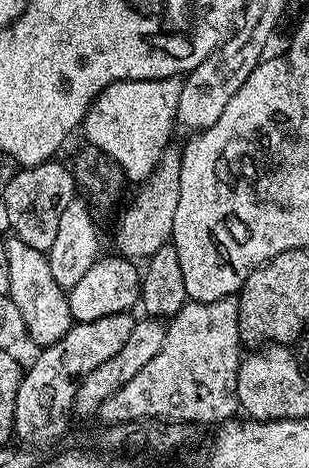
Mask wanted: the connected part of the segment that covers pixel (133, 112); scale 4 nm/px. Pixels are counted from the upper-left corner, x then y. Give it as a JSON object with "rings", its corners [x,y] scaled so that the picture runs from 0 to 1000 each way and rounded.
{"rings":[[[531,167],[524,173],[505,171],[440,171],[437,175],[369,175],[350,186],[346,192],[327,192],[317,199],[317,212],[291,224],[291,235],[272,254],[272,280],[278,278],[275,301],[294,312],[324,316],[324,325],[337,325],[350,333],[362,333],[362,342],[375,342],[375,350],[388,350],[388,359],[408,368],[411,382],[427,391],[443,393],[469,391],[482,380],[489,368],[498,365],[498,348],[508,346],[511,335],[524,329],[528,321],[553,310],[550,303],[550,276],[566,276],[570,246],[576,241],[576,194],[583,190],[583,175],[576,167]]]}

